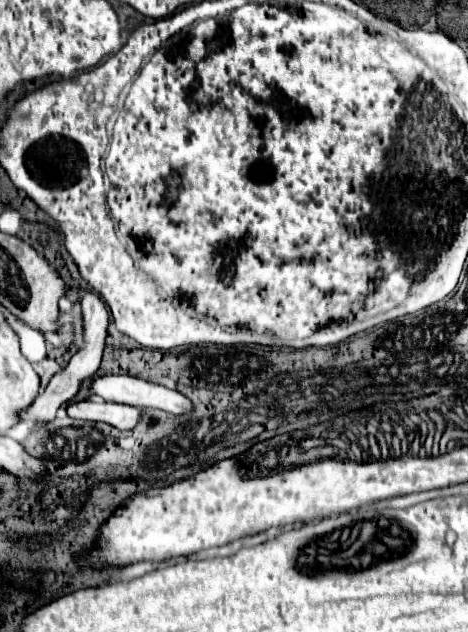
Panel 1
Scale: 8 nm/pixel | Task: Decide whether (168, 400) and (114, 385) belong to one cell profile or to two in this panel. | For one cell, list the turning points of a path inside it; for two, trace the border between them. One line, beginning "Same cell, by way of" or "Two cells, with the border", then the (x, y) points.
Same cell, by way of (141, 397)

